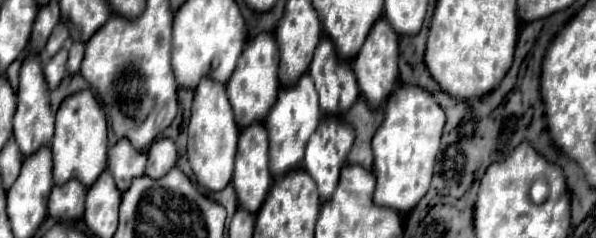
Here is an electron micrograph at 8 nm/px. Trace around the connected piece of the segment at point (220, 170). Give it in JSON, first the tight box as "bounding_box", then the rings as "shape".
{"bounding_box":[188,76,240,190],"shape":[[[204,76],[194,90],[190,122],[188,122],[188,162],[198,182],[204,188],[222,190],[230,184],[238,134],[240,128],[232,116],[232,106],[228,104],[224,84],[216,82],[212,76]]]}

